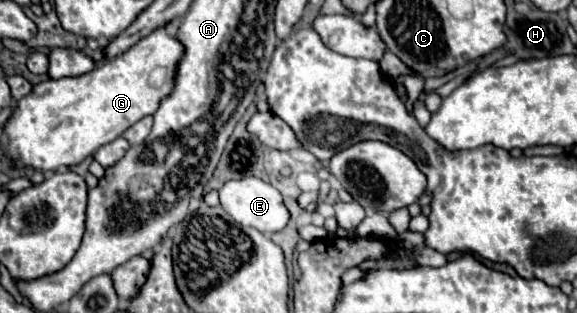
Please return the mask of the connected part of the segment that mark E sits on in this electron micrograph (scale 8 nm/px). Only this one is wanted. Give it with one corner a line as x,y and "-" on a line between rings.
245,177
239,181
227,181
221,189
219,189
219,197
221,197
221,207
239,223
239,225
247,225
247,227
255,227
261,233
275,233
281,231
287,223
289,223
289,211
283,205
281,193
271,187
269,183
257,179
257,177

